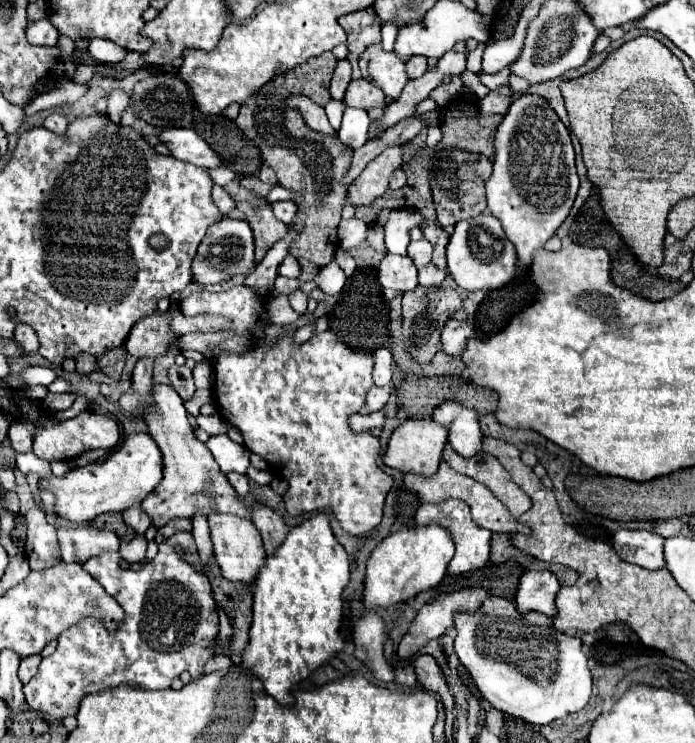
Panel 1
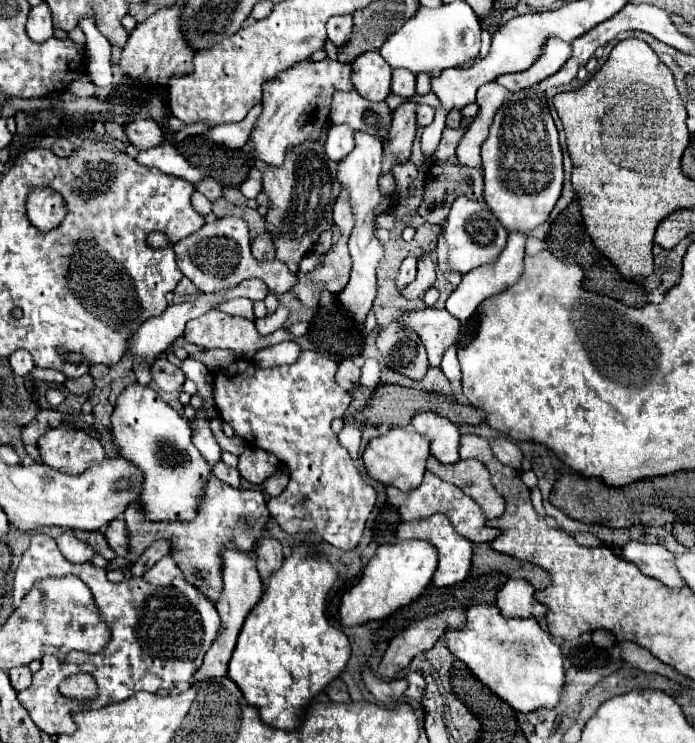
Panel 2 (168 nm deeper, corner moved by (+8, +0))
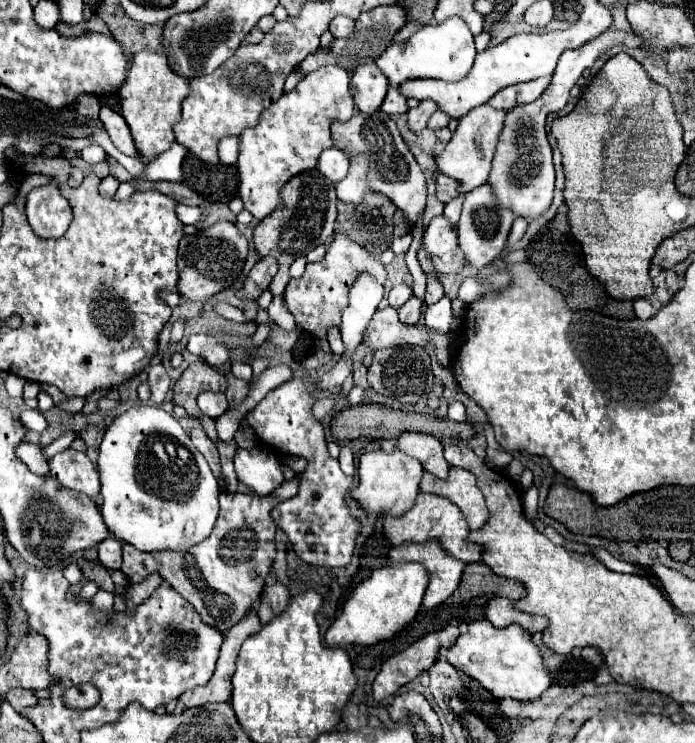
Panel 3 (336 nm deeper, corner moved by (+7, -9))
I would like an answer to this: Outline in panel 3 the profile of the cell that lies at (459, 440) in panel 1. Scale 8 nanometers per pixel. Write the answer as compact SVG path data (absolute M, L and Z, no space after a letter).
M404 433L404 435L398 437L396 447L400 451L404 451L406 455L418 459L422 463L424 471L436 475L438 479L446 479L448 477L450 465L444 459L444 447L432 435L424 435L424 433Z

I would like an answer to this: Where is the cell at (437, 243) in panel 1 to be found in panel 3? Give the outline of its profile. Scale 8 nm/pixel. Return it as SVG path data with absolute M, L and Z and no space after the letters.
M414 295L404 303L404 307L398 309L398 315L400 315L400 321L406 323L406 325L416 325L418 319L420 319L420 299L416 299Z

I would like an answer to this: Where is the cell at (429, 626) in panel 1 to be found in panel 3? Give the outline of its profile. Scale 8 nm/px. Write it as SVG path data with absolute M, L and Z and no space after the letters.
M450 625L442 631L428 633L426 637L404 649L402 653L386 659L372 685L374 701L376 703L386 701L400 687L418 677L422 671L428 671L438 657L438 647L450 647L458 639L458 635L460 635L458 627Z

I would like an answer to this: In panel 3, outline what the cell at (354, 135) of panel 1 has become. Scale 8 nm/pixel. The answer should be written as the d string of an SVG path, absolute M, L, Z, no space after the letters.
M330 147L328 151L324 151L324 153L320 155L316 169L318 169L326 179L330 179L332 183L338 183L338 181L342 181L342 179L346 177L348 165L350 165L348 155L344 155L342 151L336 151L336 147Z

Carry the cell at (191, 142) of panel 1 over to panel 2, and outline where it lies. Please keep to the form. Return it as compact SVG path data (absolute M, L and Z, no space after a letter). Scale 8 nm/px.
M147 120L129 122L125 126L125 132L129 136L129 142L135 144L139 150L149 150L167 142L167 134L157 122L147 122Z

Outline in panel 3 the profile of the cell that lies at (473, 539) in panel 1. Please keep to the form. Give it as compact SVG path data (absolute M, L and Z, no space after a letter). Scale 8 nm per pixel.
M404 543L390 549L388 561L390 565L416 561L426 567L430 583L426 587L422 609L434 609L442 601L446 601L456 591L460 575L464 571L464 563L452 559L450 555L444 555L438 543Z

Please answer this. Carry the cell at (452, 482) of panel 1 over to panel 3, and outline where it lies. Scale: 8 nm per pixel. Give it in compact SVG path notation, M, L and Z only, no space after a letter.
M420 493L416 497L414 507L408 513L404 513L402 517L384 517L384 535L394 547L398 547L406 541L426 543L430 539L436 539L442 545L442 549L448 555L452 555L454 559L460 559L462 563L478 563L482 559L482 547L466 541L468 533L470 533L470 529L464 523L464 515L460 515L460 509L454 503L450 503L448 499L438 497L438 495L434 497L434 495Z

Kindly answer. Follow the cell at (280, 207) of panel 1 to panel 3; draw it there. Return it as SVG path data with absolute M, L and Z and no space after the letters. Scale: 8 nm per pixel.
M324 65L306 75L290 93L284 93L258 119L258 125L240 133L238 143L238 177L240 199L244 209L258 221L284 207L280 189L302 171L316 167L316 159L324 149L332 147L330 125L334 121L348 121L354 115L354 101L350 95L350 71Z

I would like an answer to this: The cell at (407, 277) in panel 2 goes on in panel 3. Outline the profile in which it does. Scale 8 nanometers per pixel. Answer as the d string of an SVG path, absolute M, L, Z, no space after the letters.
M396 285L388 295L388 303L390 307L400 309L408 301L408 297L412 297L412 289L408 285Z

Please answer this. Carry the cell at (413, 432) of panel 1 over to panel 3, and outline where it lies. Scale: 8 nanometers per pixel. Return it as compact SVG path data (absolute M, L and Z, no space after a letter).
M382 449L370 451L360 457L358 463L358 487L350 493L350 497L368 513L368 515L404 515L408 511L418 495L418 483L422 479L422 467L418 459L412 459L404 455L402 451L384 453Z

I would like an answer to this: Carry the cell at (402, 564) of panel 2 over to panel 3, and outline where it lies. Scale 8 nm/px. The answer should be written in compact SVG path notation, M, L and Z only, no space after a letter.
M398 563L394 567L382 567L372 571L372 575L352 591L352 595L344 603L342 615L326 631L324 635L326 645L370 647L380 641L392 639L416 617L426 587L428 587L428 573L424 571L424 567L420 567L420 563Z

